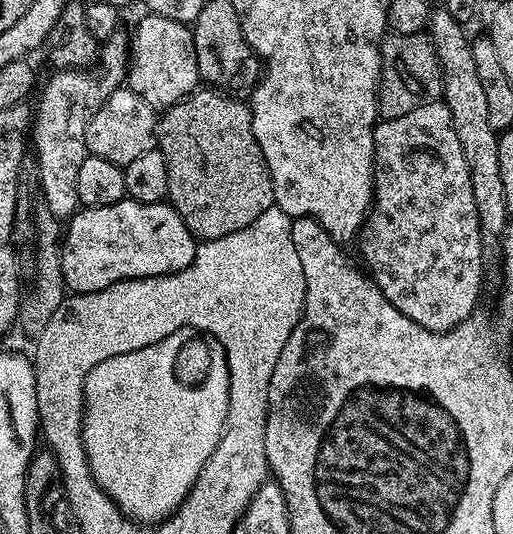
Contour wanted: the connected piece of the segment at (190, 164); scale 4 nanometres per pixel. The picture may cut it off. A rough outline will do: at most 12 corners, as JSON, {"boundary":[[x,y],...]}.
{"boundary":[[242,98],[159,117],[168,204],[201,241],[274,208]]}

